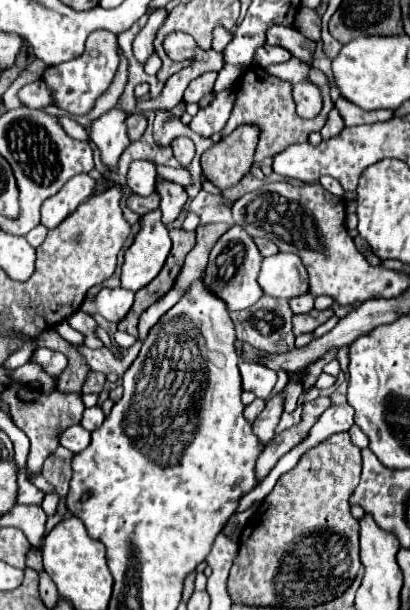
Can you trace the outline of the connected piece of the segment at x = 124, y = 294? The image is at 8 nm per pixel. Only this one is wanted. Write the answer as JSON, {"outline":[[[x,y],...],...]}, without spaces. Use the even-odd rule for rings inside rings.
{"outline":[[[102,288],[94,298],[82,302],[82,312],[100,314],[110,322],[120,322],[132,308],[134,292],[124,288]]]}

